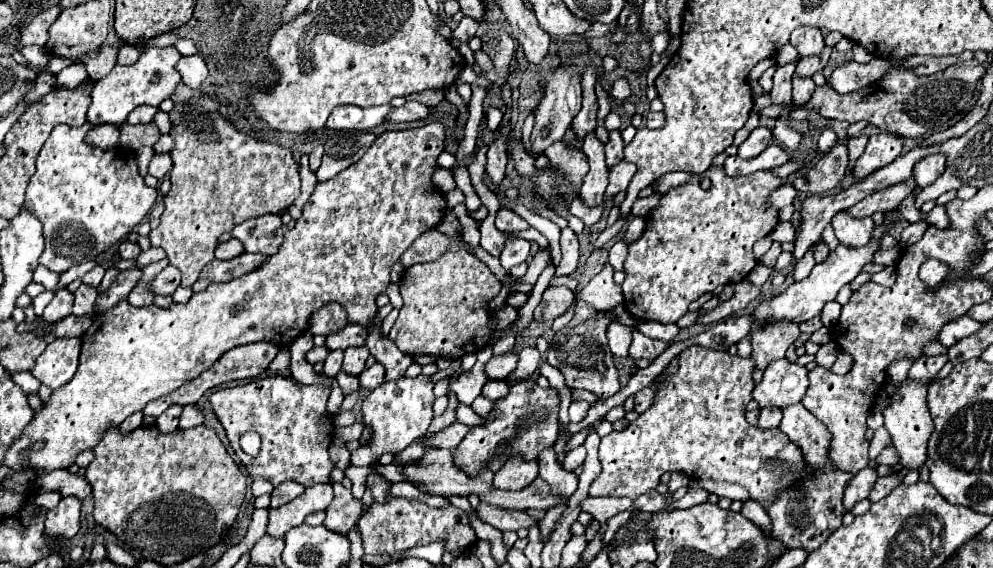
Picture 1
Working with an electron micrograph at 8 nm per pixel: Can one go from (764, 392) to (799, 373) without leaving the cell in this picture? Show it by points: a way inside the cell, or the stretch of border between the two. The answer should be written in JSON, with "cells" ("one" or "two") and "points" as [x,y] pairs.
{"cells":"one","points":[[769,392],[792,394],[802,382]]}

